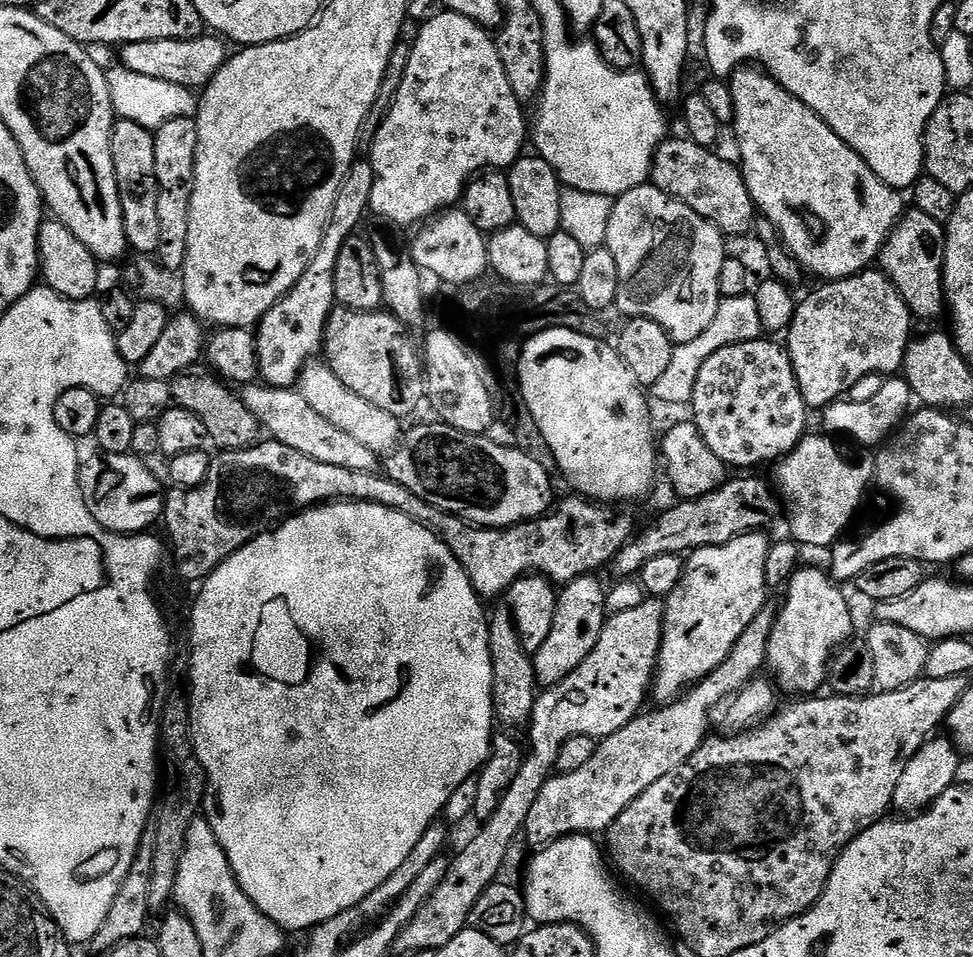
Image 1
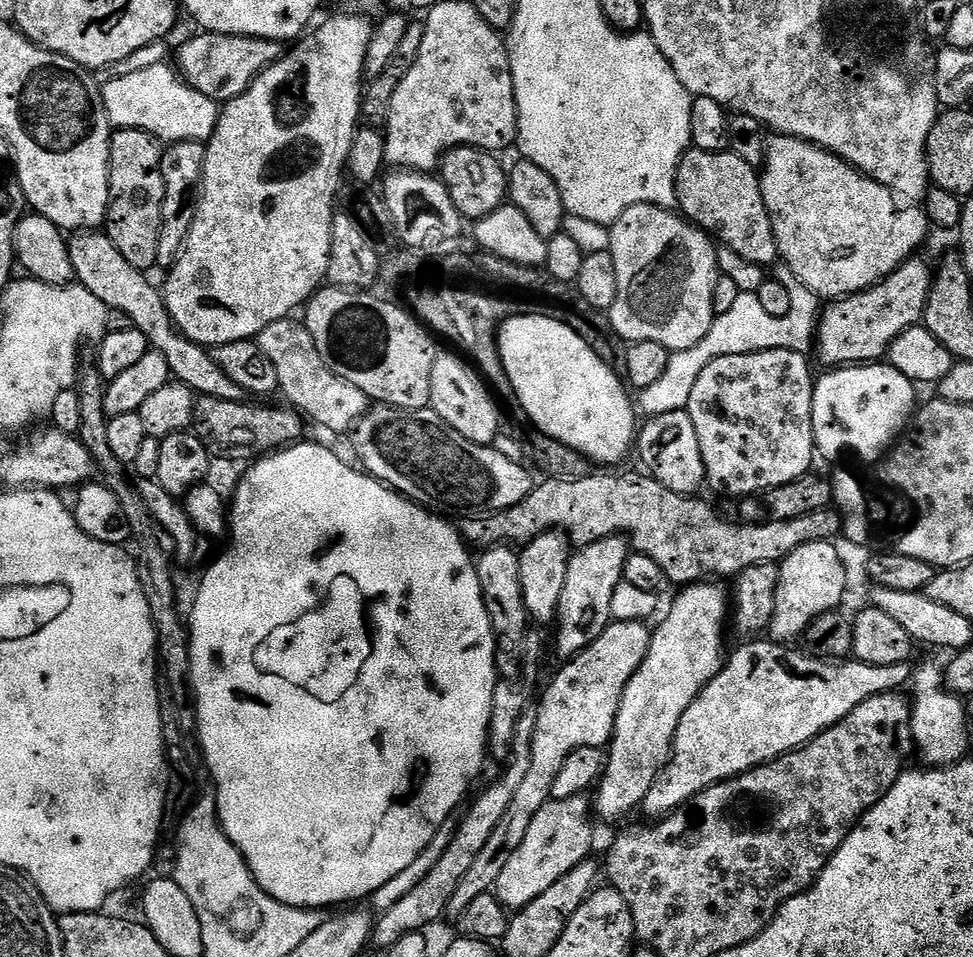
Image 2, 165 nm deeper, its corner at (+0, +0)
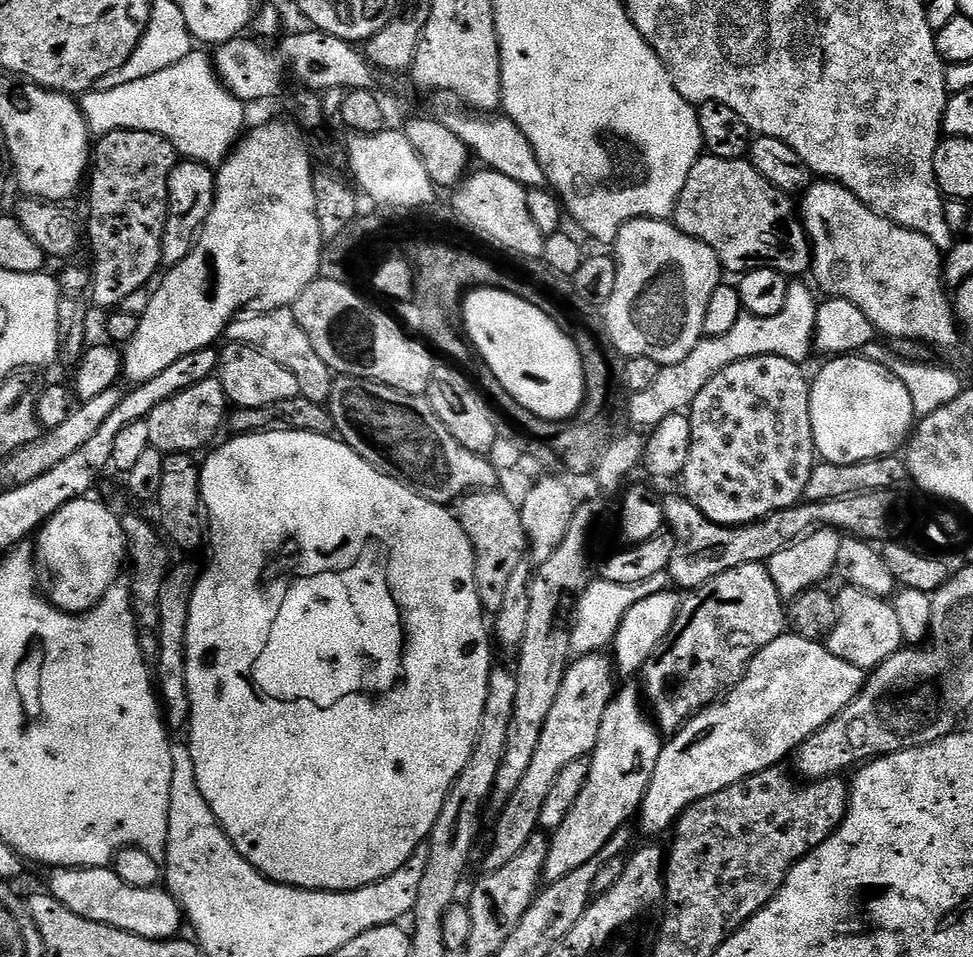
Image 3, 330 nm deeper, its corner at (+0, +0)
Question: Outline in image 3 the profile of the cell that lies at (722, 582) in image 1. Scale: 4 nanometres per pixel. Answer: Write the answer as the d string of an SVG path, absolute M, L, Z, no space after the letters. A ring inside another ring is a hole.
M624 688L621 692L619 689L608 704L598 730L596 749L590 757L590 778L586 786L582 786L578 802L574 802L570 814L566 814L566 822L551 833L543 874L545 881L565 878L571 871L590 862L615 837L615 832L637 815L650 786L661 747L661 733L642 703L641 689Z

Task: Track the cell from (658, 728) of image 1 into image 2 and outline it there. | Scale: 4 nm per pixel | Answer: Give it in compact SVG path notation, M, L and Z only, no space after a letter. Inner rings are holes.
M584 794L565 800L549 799L547 804L543 804L530 821L522 846L510 854L506 866L502 866L502 874L498 874L494 895L502 907L509 910L524 908L532 899L545 894L568 871L593 855L592 824L588 821L588 812L590 816L590 800Z

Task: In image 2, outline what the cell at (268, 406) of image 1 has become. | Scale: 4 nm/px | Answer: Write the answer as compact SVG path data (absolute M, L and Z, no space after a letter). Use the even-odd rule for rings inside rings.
M100 230L77 231L68 241L68 249L70 262L74 262L76 280L80 285L90 290L90 294L94 294L94 298L98 298L107 308L123 310L129 316L132 326L146 334L149 345L155 352L166 358L169 373L179 383L190 386L193 392L210 398L239 401L245 399L246 393L242 386L238 386L238 382L230 382L230 378L222 374L222 366L214 362L211 351L178 331L176 323L170 318L163 291L157 285L155 288L147 280L149 277L145 273L130 266L130 262L122 258L118 246L110 242L107 234Z

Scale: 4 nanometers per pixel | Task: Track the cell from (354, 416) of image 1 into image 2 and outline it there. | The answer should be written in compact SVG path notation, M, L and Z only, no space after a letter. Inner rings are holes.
M299 319L270 322L270 326L260 332L258 343L262 354L266 354L266 358L274 362L274 370L278 370L279 395L284 395L288 399L285 401L311 423L313 420L321 424L328 432L347 433L368 411L368 396L328 369L314 346L314 338L310 338L310 330Z

